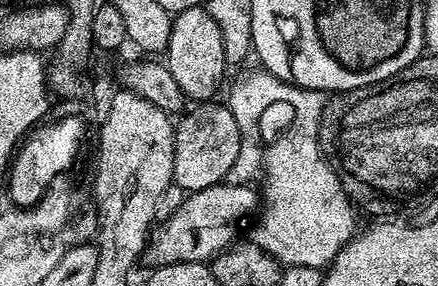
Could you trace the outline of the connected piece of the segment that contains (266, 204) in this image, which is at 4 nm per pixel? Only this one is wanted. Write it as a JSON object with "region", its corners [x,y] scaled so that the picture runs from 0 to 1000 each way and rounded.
{"region":[[[591,245],[578,266],[557,266],[530,308],[530,325],[516,339],[516,360],[527,378],[543,441],[557,455],[566,434],[584,434],[600,392],[630,378],[637,364],[667,364],[676,409],[667,420],[658,462],[648,462],[612,517],[612,633],[598,657],[598,710],[589,727],[594,773],[584,783],[580,836],[598,874],[607,874],[639,913],[642,927],[680,923],[733,944],[747,941],[781,871],[795,857],[817,808],[813,755],[804,745],[804,713],[785,675],[785,643],[776,633],[779,605],[758,591],[747,542],[731,517],[728,434],[733,392],[744,360],[742,339],[705,308],[683,308],[653,280],[621,262],[610,245]]]}

